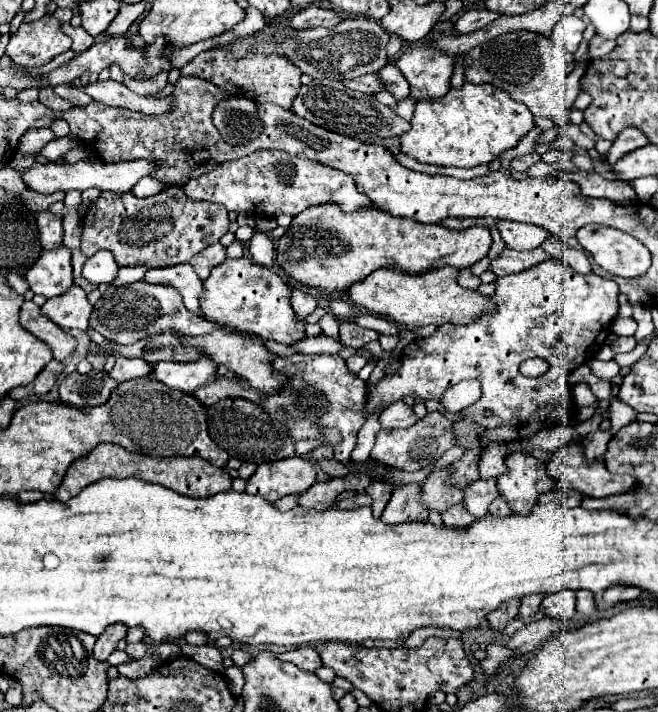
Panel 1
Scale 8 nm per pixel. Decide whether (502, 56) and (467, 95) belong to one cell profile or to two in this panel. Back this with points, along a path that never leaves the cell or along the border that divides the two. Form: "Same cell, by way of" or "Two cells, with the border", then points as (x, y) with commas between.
Two cells, with the border (466, 82), (471, 82), (472, 84), (488, 83), (496, 86), (496, 88), (501, 88), (516, 102), (525, 104), (528, 110), (532, 112), (533, 117)

